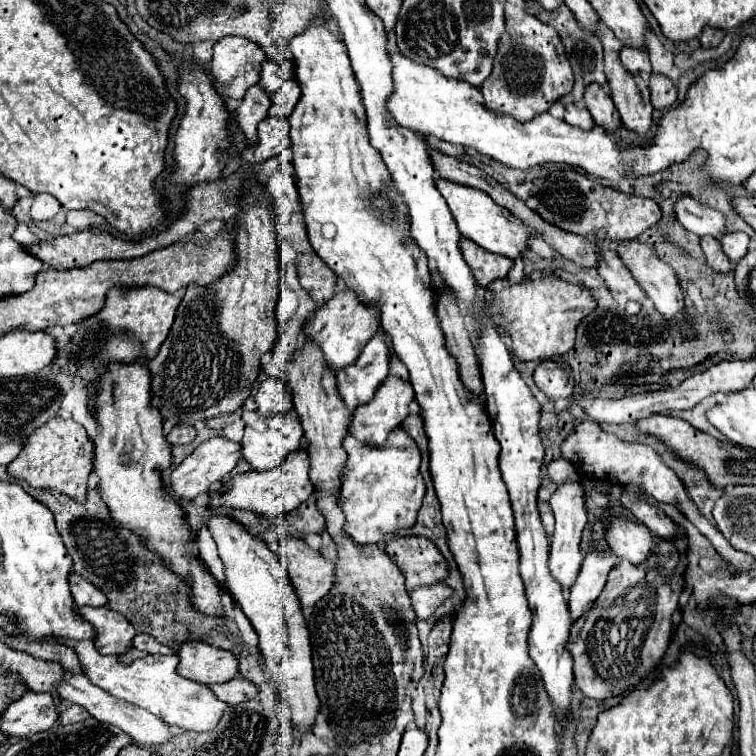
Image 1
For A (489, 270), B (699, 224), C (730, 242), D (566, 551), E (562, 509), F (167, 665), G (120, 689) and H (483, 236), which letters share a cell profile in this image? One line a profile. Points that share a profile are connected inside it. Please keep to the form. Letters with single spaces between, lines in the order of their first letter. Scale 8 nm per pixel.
A
B
C
D E
F G
H

